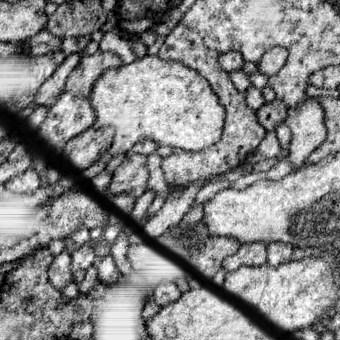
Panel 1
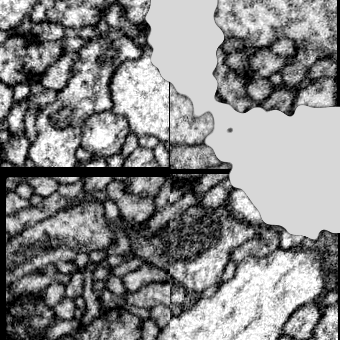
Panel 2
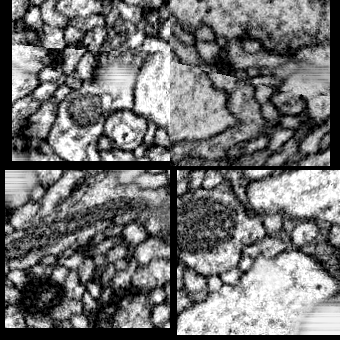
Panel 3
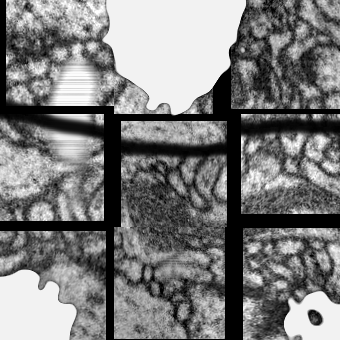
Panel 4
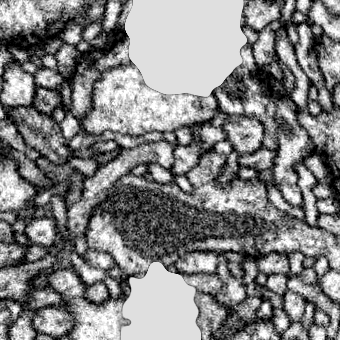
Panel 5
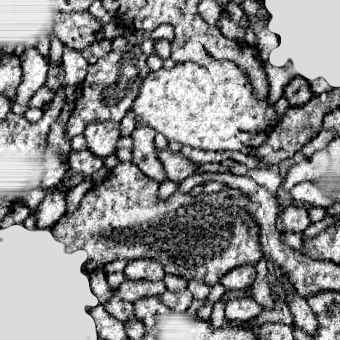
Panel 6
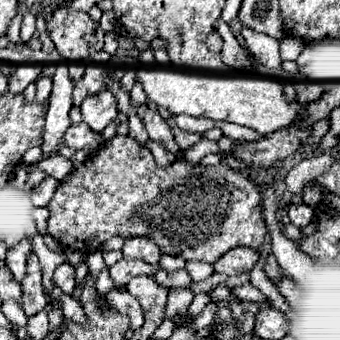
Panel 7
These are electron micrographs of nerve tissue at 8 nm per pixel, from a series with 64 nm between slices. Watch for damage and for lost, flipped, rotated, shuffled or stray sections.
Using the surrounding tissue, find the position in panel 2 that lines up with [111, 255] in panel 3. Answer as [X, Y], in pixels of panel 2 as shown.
[101, 277]

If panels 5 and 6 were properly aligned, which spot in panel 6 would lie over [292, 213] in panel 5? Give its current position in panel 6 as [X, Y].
[55, 223]

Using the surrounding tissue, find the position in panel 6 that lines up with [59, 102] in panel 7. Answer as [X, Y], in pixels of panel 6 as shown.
[61, 123]

